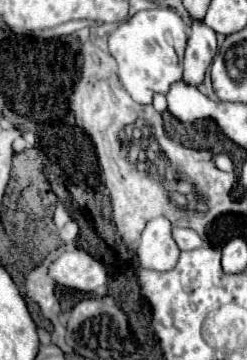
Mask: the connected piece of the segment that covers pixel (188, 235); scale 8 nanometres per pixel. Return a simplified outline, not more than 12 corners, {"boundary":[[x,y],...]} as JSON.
{"boundary":[[173,228],[181,250],[195,250],[203,244],[191,228]]}

